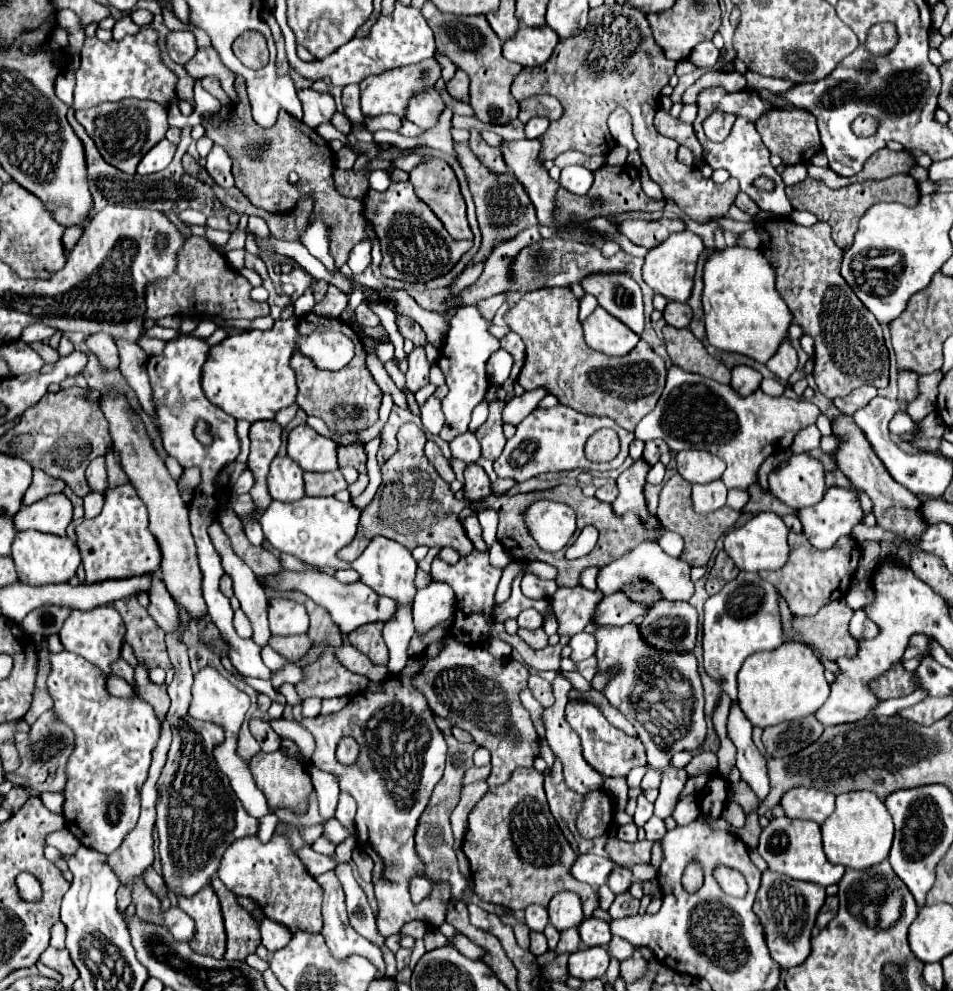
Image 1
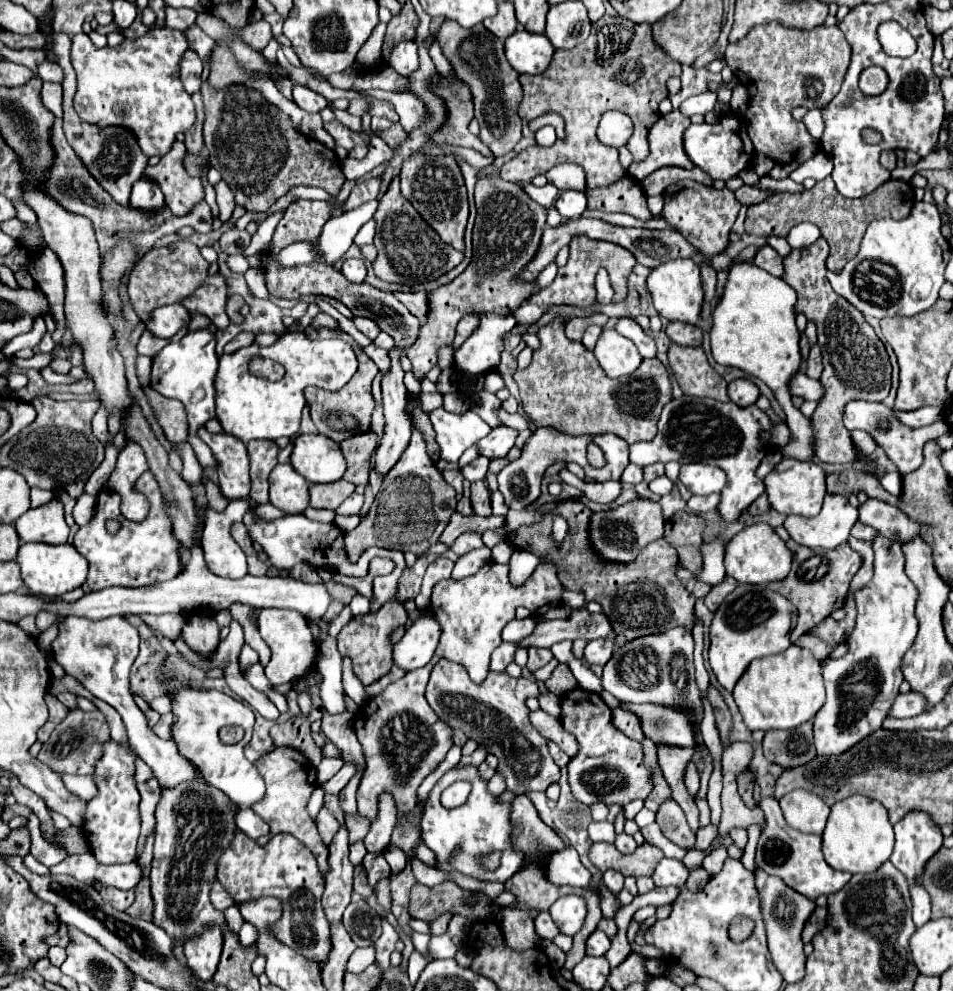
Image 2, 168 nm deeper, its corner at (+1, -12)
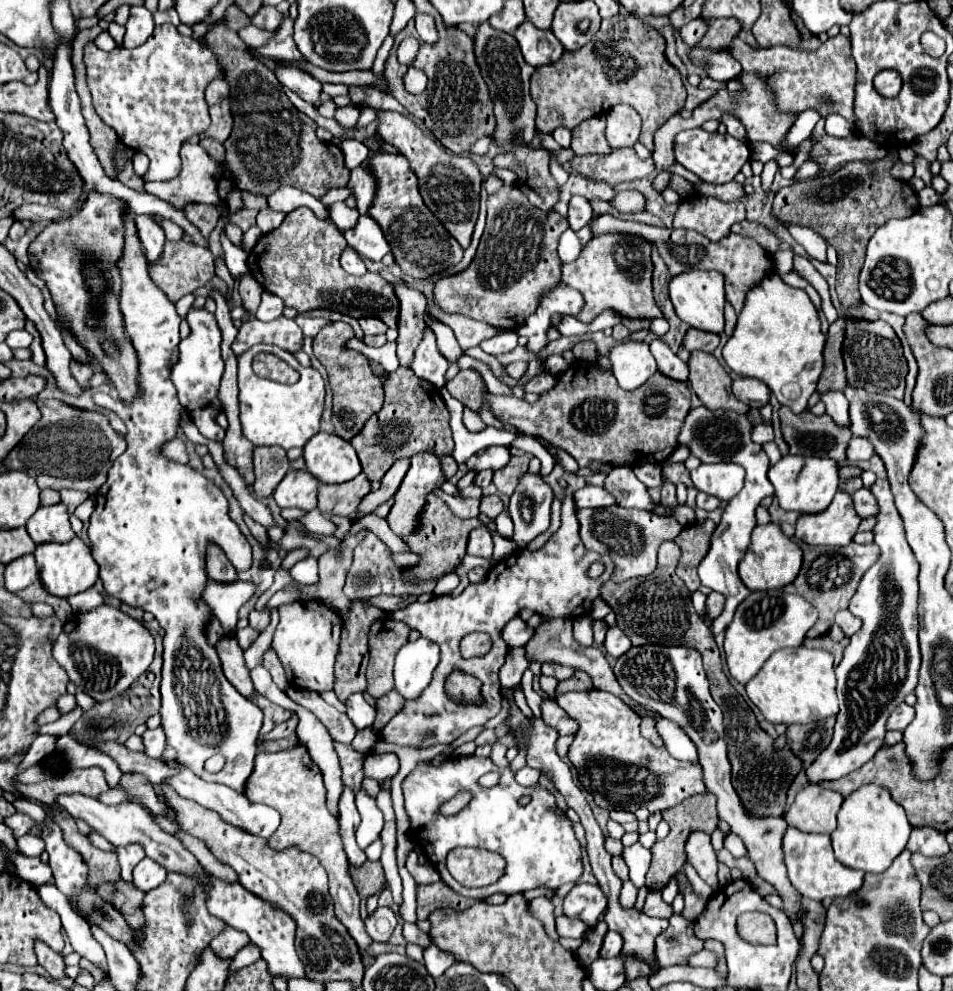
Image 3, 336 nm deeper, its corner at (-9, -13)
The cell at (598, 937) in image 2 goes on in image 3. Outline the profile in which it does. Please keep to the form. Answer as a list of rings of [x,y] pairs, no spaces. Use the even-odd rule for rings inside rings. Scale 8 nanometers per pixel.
[[[607,931],[601,947],[601,957],[617,957],[621,953],[621,947],[623,947],[621,935],[617,935],[615,931]]]

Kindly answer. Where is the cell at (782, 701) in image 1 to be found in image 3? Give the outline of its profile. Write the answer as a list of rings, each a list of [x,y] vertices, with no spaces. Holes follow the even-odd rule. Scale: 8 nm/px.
[[[797,647],[793,651],[777,651],[765,667],[745,685],[749,699],[759,707],[763,717],[771,723],[813,723],[837,715],[835,695],[835,667],[833,655],[823,649]]]

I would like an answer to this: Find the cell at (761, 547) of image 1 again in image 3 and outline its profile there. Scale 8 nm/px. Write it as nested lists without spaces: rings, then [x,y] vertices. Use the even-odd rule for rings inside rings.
[[[767,523],[767,525],[757,525],[753,529],[751,545],[747,547],[739,563],[739,577],[751,591],[785,587],[797,577],[799,569],[801,569],[801,549],[787,535],[783,535],[779,525]]]

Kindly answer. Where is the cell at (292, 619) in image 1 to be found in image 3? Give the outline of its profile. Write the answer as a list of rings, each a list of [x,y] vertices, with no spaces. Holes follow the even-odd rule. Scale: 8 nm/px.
[[[293,601],[279,607],[279,623],[273,635],[277,651],[291,685],[309,691],[333,689],[333,663],[339,651],[341,617],[321,601]]]

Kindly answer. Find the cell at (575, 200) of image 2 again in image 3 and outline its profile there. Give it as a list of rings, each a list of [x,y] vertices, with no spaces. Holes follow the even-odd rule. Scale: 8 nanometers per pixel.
[[[573,195],[569,201],[569,215],[567,215],[569,227],[573,231],[579,231],[581,227],[589,223],[589,219],[593,219],[593,209],[591,209],[589,199],[581,195]]]

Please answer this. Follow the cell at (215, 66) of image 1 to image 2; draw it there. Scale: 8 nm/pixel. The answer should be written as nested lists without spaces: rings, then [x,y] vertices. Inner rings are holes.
[[[193,24],[191,28],[185,30],[185,38],[187,38],[189,46],[209,64],[209,54],[211,54],[211,48],[213,48],[215,40],[209,38],[197,24]]]

